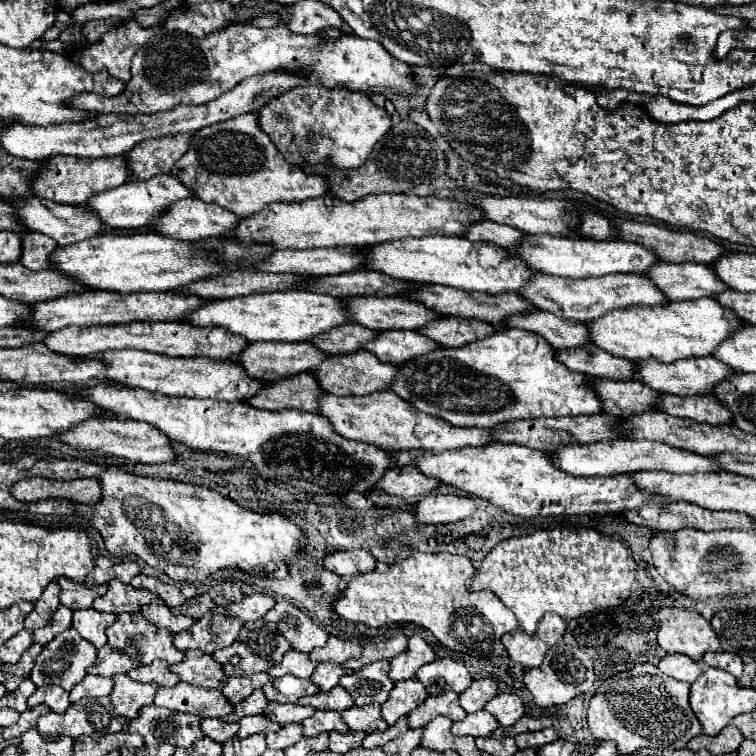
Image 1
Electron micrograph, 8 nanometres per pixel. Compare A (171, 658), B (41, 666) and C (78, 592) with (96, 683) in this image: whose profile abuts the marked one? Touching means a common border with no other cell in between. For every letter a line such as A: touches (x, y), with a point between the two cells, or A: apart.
A: apart
B: touches (78, 682)
C: apart

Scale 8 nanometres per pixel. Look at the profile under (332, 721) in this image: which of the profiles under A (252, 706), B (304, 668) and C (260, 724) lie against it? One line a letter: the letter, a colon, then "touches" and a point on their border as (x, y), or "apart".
A: apart
B: apart
C: apart

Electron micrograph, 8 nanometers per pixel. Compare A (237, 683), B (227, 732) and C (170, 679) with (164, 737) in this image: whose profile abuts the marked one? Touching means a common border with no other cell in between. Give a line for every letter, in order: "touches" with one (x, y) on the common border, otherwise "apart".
A: apart
B: touches (200, 727)
C: apart

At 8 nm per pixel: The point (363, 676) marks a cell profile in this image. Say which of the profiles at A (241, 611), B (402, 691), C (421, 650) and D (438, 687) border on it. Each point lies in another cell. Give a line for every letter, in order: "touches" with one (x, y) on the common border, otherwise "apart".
A: apart
B: touches (388, 694)
C: touches (388, 673)
D: apart

